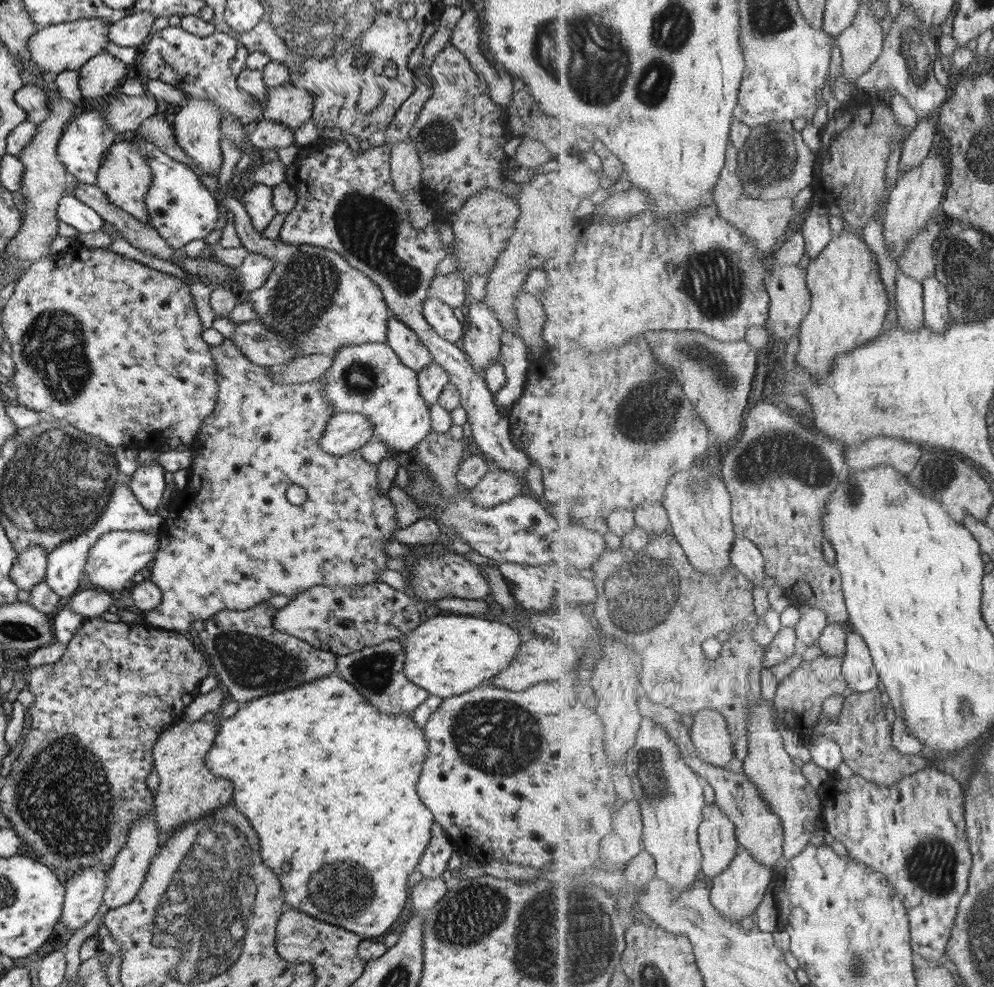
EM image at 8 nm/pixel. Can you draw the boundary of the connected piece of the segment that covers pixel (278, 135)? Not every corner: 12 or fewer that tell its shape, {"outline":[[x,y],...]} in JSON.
{"outline":[[261,119],[248,130],[251,147],[293,144],[292,129]]}

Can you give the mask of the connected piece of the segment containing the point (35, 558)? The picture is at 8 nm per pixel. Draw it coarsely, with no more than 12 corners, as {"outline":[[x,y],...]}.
{"outline":[[39,545],[16,553],[8,575],[19,590],[43,581],[47,555]]}

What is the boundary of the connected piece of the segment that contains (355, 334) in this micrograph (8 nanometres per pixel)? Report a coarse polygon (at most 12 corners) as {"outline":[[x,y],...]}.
{"outline":[[154,113],[144,146],[188,166],[247,253],[273,262],[248,292],[299,356],[385,343],[380,288],[341,255],[263,238]]}

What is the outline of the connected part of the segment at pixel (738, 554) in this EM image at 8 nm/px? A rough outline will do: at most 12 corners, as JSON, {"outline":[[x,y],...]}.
{"outline":[[736,537],[732,564],[754,586],[766,572],[762,550],[750,538]]}

